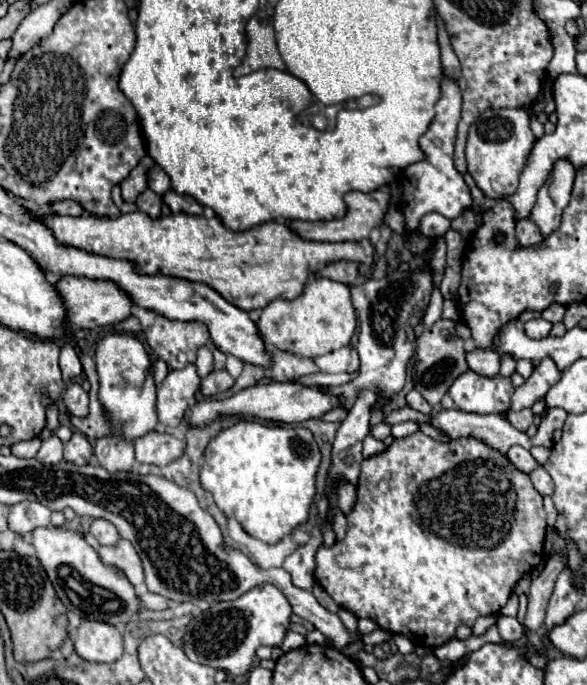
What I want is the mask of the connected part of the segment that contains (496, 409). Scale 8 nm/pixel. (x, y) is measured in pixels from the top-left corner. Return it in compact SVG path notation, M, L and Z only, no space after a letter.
M474 371L462 373L450 387L456 407L466 413L506 413L514 385L508 377L484 377Z

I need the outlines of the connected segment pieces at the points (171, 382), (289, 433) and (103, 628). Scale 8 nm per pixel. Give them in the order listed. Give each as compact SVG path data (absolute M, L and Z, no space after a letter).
M188 365L180 371L170 371L158 389L158 419L168 427L176 427L182 421L188 401L200 387L196 365Z
M244 419L220 431L206 447L204 457L206 465L200 471L200 485L214 497L218 509L226 517L234 517L250 537L274 545L308 521L308 511L316 493L316 473L322 455L312 431L308 431L306 427L264 425L262 421Z
M84 619L74 633L76 653L92 663L114 663L122 657L124 637L108 623Z

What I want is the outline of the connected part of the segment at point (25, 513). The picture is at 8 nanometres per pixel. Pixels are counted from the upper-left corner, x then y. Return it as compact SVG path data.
M22 501L18 505L12 505L8 515L8 527L18 535L28 535L36 527L48 527L50 515L52 511L48 511L46 505L38 501Z

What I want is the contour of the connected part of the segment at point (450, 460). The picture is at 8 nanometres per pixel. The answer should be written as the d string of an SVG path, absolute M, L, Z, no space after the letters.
M422 431L396 439L384 453L368 457L362 461L360 467L360 483L358 483L358 501L352 513L348 515L348 533L342 541L336 541L334 547L326 549L320 547L316 553L316 581L332 595L332 599L352 611L356 617L368 617L380 625L380 629L388 633L398 633L408 637L416 647L428 647L436 649L444 645L446 641L454 639L456 629L460 625L472 627L474 621L482 615L492 615L498 613L510 593L514 591L514 585L530 573L540 561L542 561L542 549L544 549L544 537L546 537L546 511L542 507L542 495L532 487L532 481L526 473L518 471L502 453L490 449L482 441L462 437L454 439L452 443L444 445L434 441L432 437L424 435Z

